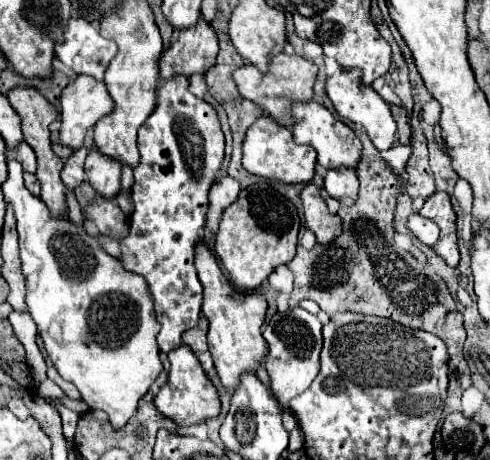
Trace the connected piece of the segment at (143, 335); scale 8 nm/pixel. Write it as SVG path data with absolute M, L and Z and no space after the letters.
M8 160L8 180L2 190L6 202L14 206L18 220L20 258L22 272L26 276L26 304L38 326L38 334L44 340L48 358L52 360L58 374L80 390L82 400L90 408L104 410L112 426L122 428L136 412L140 398L150 390L162 372L162 362L158 358L160 350L156 344L158 322L154 316L154 298L144 278L124 270L122 262L112 258L100 246L100 242L84 230L84 226L74 224L68 216L52 216L48 206L26 190L22 182L22 170L16 160Z

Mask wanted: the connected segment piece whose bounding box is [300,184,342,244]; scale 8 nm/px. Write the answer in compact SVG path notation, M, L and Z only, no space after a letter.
M306 184L300 196L304 202L306 228L316 234L316 240L320 244L330 244L332 238L338 238L342 234L342 220L338 214L328 212L320 190L314 184Z

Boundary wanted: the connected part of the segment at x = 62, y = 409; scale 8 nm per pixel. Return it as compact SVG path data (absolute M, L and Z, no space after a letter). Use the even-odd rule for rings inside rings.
M56 399L54 402L62 419L63 435L66 436L68 440L72 440L75 435L79 415L73 410L66 408L64 405L62 405L59 399Z

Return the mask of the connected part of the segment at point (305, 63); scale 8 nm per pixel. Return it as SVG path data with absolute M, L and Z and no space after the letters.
M278 54L276 58L272 58L270 62L270 70L266 74L262 74L256 66L246 64L242 68L238 68L234 72L234 80L238 86L238 92L256 102L264 114L270 114L272 118L276 118L282 126L292 128L294 126L294 116L292 116L292 104L294 102L308 102L312 100L312 86L318 74L318 66L302 56L288 56L288 54Z

